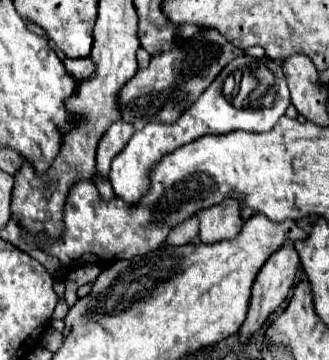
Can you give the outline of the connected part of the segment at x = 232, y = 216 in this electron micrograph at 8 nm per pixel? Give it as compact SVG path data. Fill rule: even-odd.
M225 200L221 204L201 210L197 216L201 222L199 240L205 244L231 240L243 228L241 204L237 204L237 200Z

